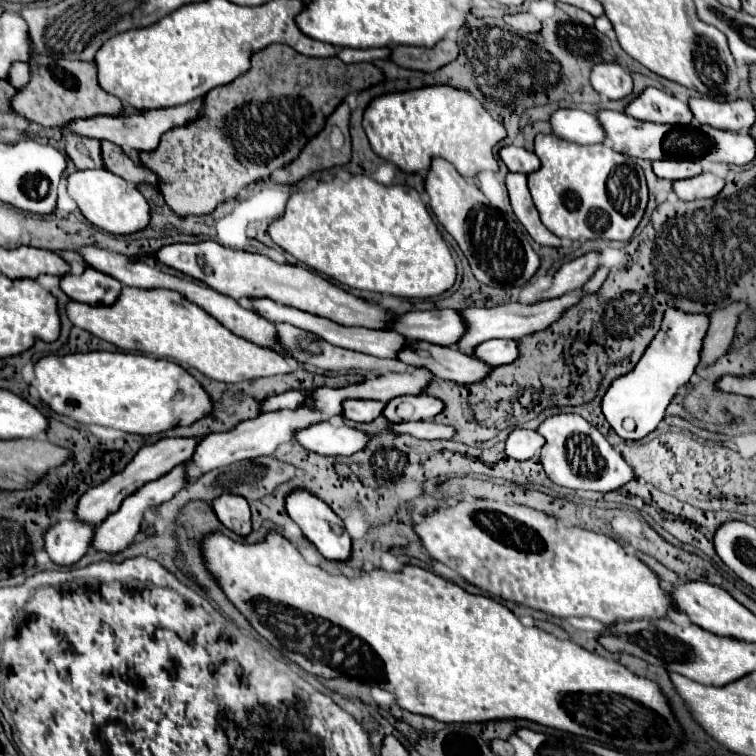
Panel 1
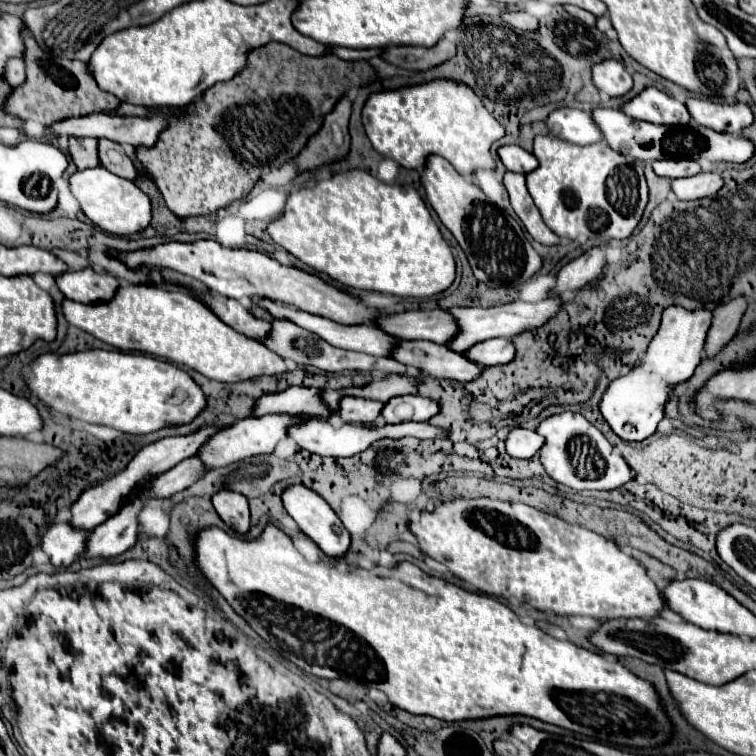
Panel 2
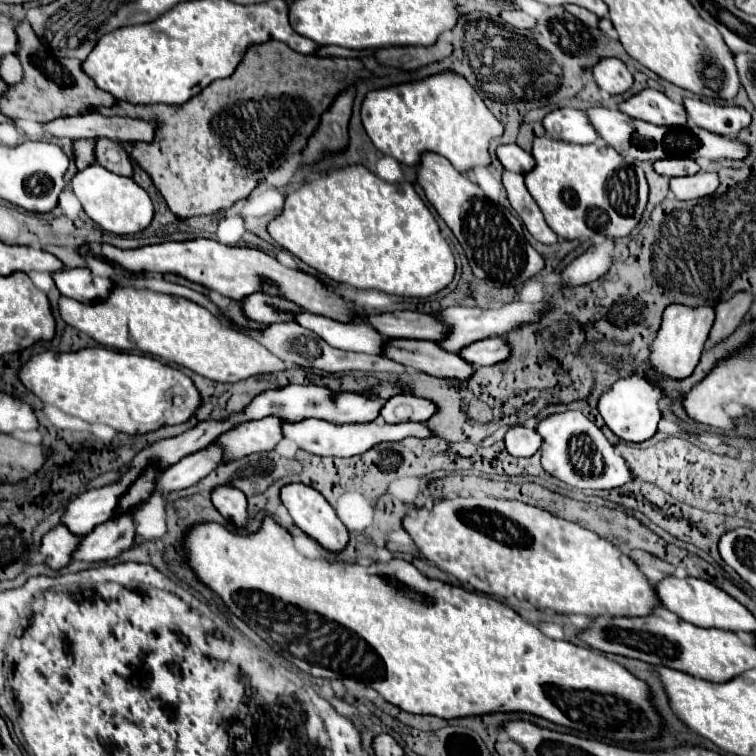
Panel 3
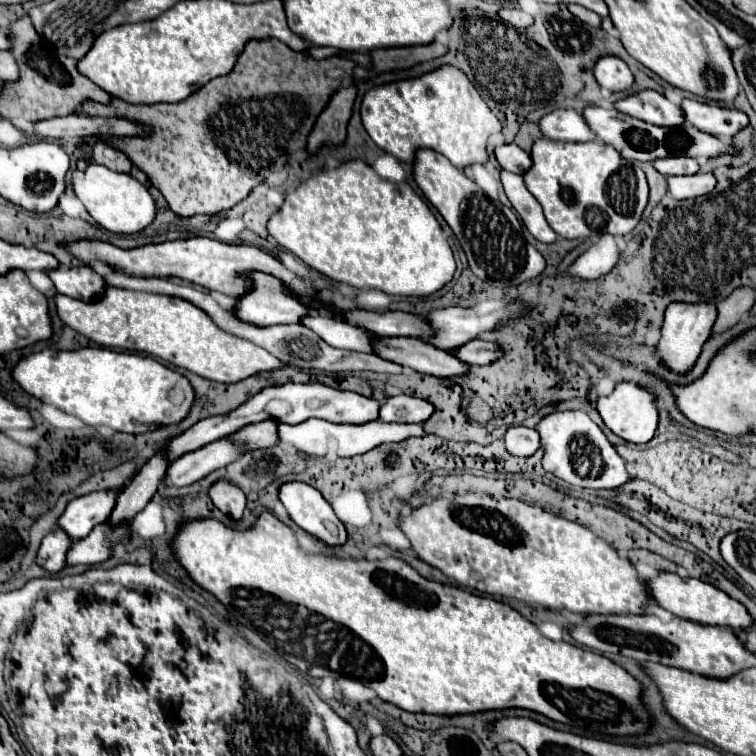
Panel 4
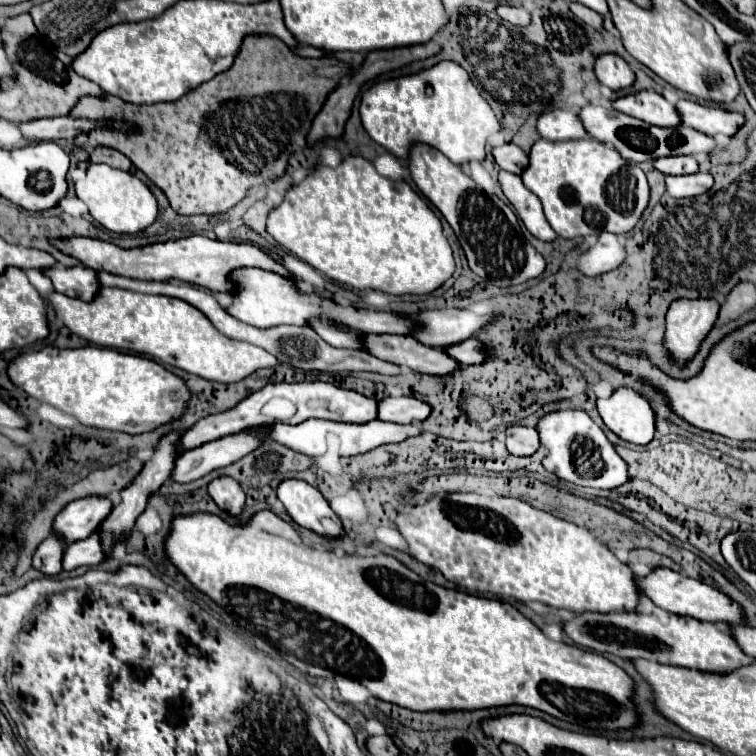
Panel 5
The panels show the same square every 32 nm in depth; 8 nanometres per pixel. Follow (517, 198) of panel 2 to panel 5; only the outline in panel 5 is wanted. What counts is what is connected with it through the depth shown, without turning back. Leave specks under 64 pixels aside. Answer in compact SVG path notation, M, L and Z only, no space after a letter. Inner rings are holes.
M500 170L500 186L502 186L504 196L514 206L516 214L522 218L524 226L530 230L530 234L544 242L552 242L556 238L556 232L548 224L538 196L522 184L522 178Z

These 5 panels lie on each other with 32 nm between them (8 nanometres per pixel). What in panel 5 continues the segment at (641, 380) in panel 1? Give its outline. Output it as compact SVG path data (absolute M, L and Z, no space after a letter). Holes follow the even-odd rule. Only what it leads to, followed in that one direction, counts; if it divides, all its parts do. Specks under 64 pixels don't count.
M696 298L696 300L674 300L666 314L664 344L676 362L690 360L700 340L708 334L718 318L720 304L716 298ZM618 388L610 398L598 400L604 424L622 440L648 444L654 438L654 412L644 396L630 388Z

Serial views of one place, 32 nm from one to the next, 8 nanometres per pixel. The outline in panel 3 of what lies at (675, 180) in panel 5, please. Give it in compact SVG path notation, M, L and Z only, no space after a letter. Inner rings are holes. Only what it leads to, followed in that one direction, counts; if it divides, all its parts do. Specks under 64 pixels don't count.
M698 172L694 176L670 178L670 190L678 200L694 200L712 194L718 188L718 176L708 172Z

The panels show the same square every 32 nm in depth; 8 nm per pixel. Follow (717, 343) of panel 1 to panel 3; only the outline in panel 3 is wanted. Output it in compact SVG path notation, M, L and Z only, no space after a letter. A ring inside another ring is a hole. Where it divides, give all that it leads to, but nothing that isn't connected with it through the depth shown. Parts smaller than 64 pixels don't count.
M744 290L744 292L736 292L730 300L720 302L716 306L716 320L714 320L714 326L710 330L708 344L714 344L714 342L722 340L724 336L732 334L734 328L742 322L742 316L750 310L752 300L754 300L752 294Z

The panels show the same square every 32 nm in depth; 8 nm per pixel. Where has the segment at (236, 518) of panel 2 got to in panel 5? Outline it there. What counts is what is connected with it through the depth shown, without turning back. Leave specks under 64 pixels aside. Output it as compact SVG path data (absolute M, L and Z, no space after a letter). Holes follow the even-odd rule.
M218 476L208 484L208 494L214 498L214 502L228 510L230 514L240 514L244 506L244 490L242 486L230 478L230 476Z

